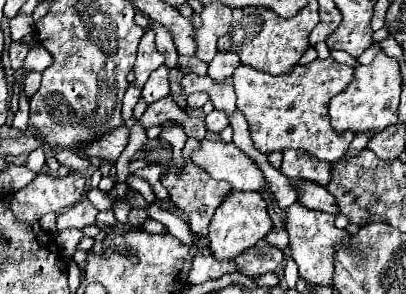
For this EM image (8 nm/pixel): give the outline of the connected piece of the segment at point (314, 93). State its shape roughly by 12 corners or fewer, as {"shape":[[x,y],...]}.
{"shape":[[333,57],[269,75],[239,65],[257,151],[337,161],[353,133],[329,102],[353,79]]}

